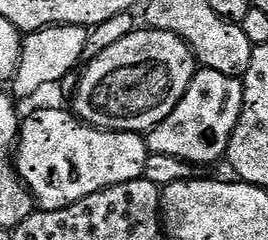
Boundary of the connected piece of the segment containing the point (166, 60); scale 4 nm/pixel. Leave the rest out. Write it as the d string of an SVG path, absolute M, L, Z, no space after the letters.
M137 27L80 70L77 89L71 94L72 112L77 120L96 129L148 134L175 111L198 68L193 50L182 37L171 31Z

